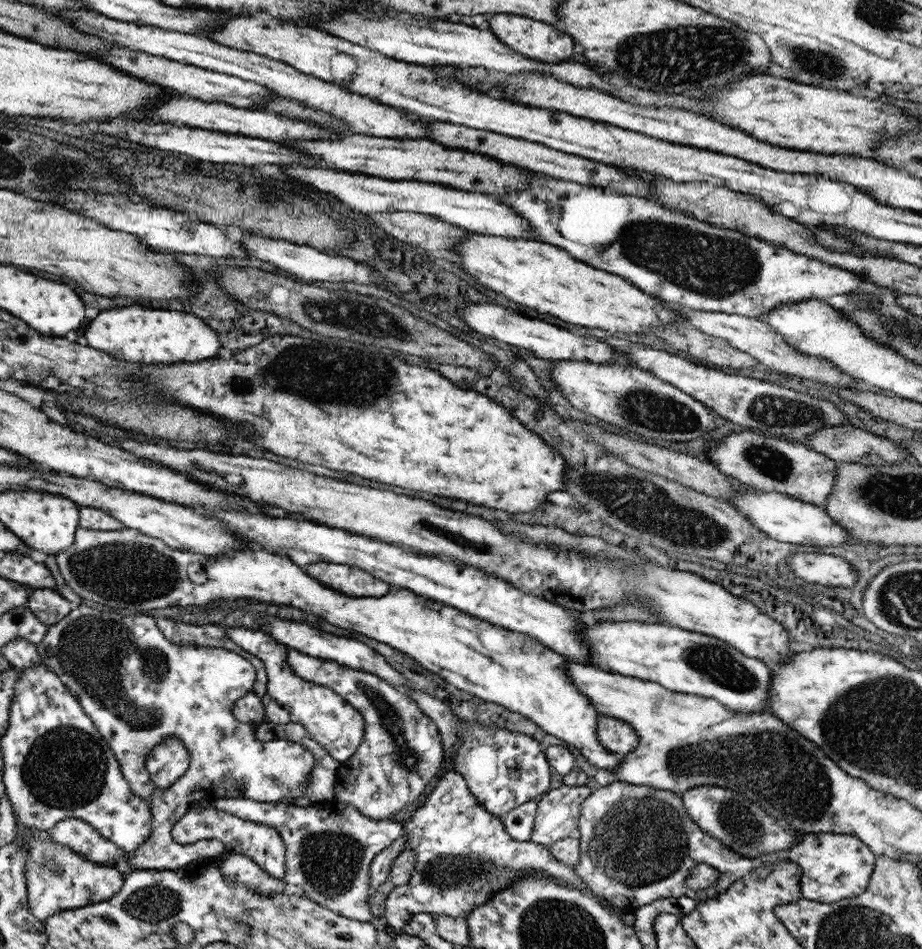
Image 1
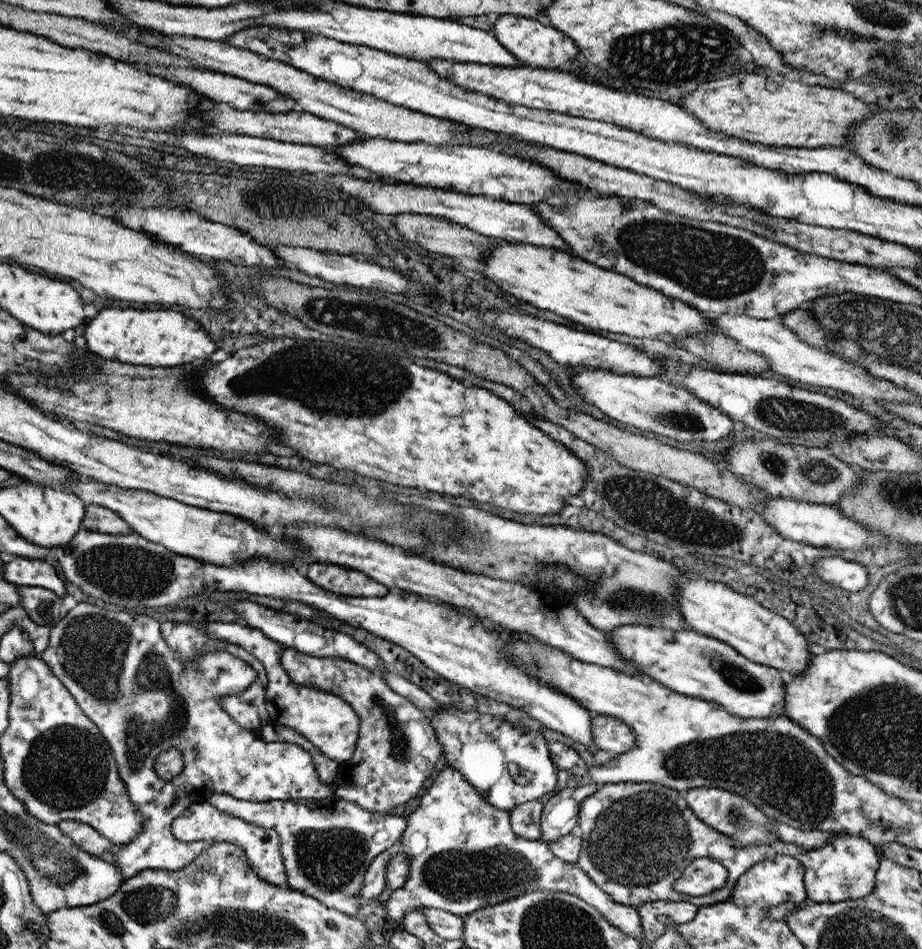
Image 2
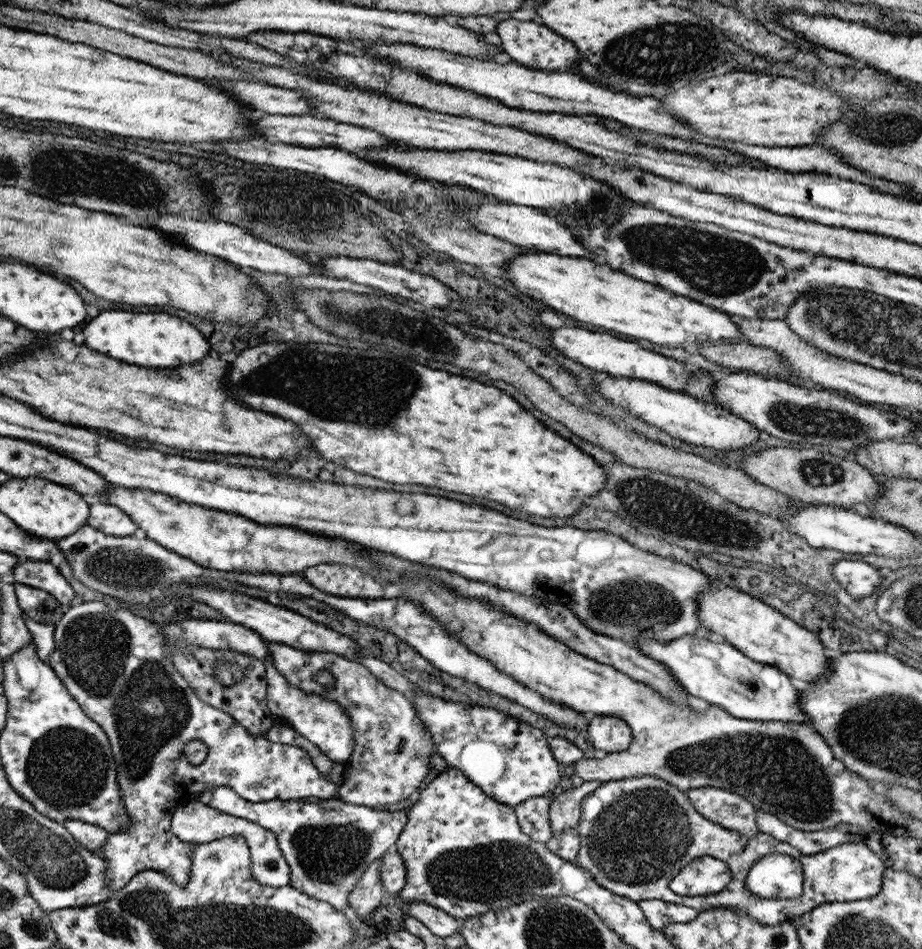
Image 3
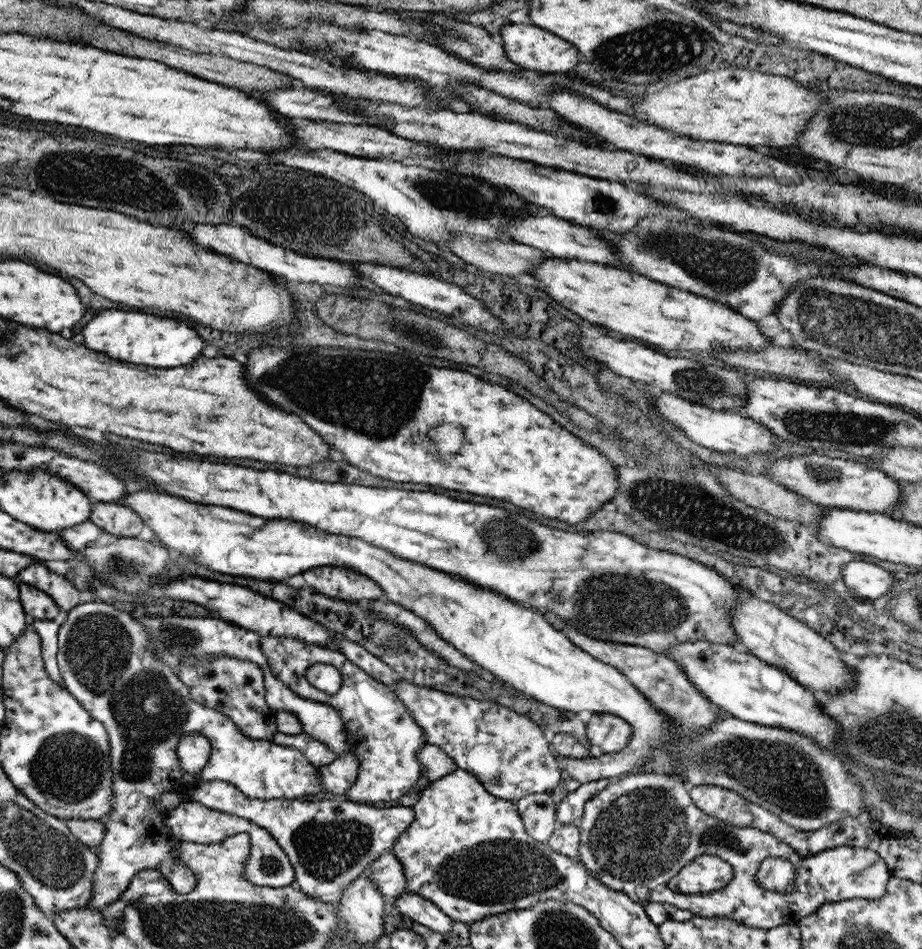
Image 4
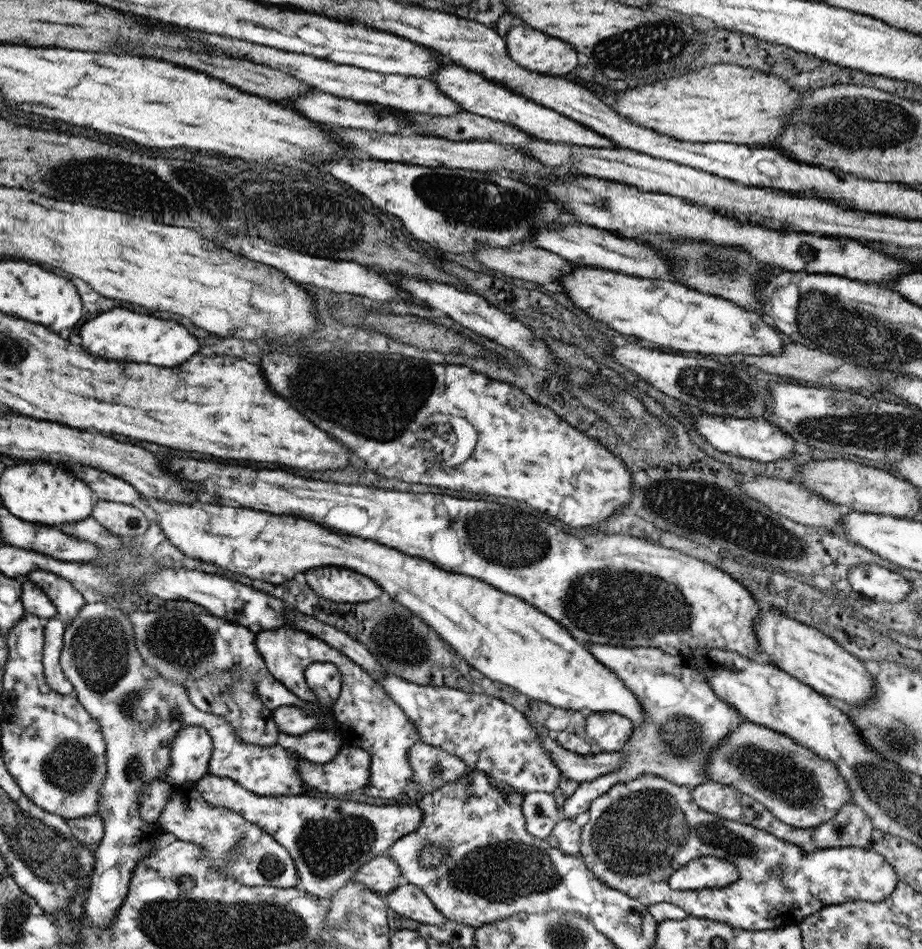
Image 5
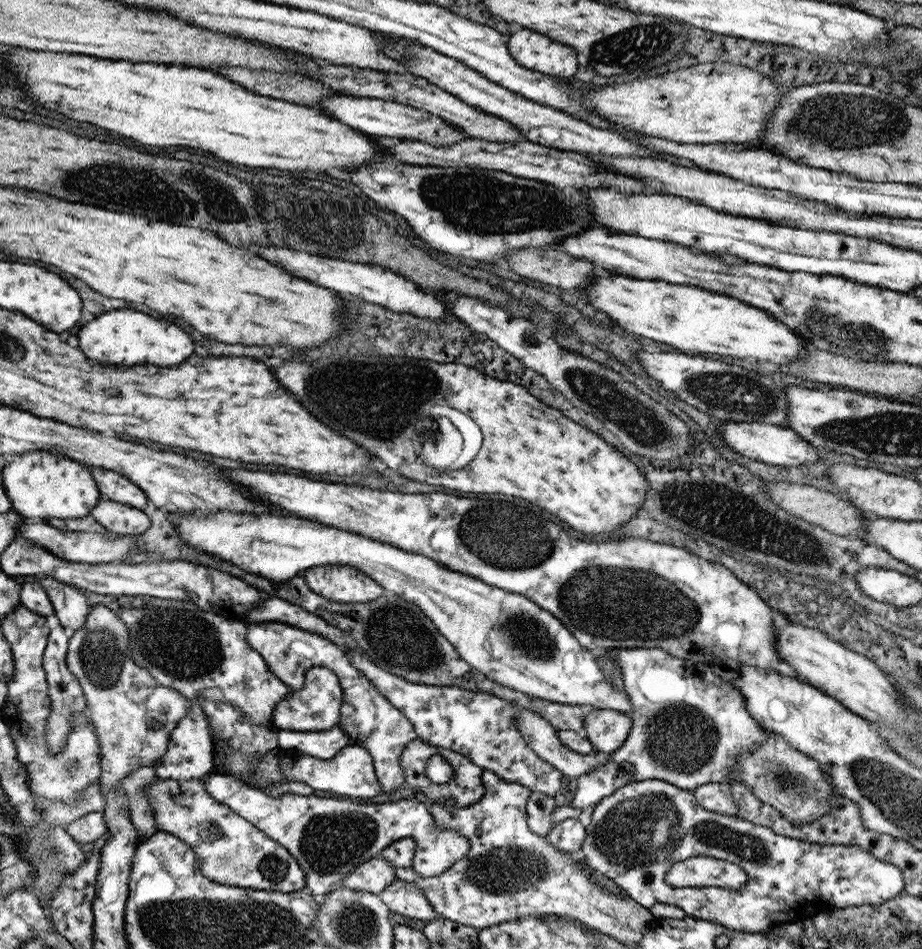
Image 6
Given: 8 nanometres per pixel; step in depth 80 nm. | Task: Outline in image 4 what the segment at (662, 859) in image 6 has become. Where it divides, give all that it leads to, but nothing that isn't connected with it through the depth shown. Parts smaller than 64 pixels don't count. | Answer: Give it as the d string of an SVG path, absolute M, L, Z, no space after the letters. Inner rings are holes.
M635 772L635 774L629 774L623 778L609 780L609 782L597 794L593 795L592 798L588 800L588 803L585 804L582 817L581 824L579 824L578 827L580 830L579 854L576 857L584 868L588 869L589 872L596 877L600 884L608 886L611 890L625 894L625 896L628 896L631 900L637 902L637 904L642 905L648 902L672 904L677 908L688 910L694 915L700 917L729 917L735 922L740 922L741 924L749 925L753 928L768 929L779 925L795 925L797 920L803 918L804 916L813 914L813 912L815 912L823 903L832 903L839 902L840 900L851 899L875 900L885 892L887 882L889 882L889 878L891 878L889 870L887 867L885 867L884 860L868 848L839 846L837 848L826 849L825 851L817 852L809 856L801 856L800 854L797 854L797 852L795 852L791 846L780 842L776 837L770 836L768 833L757 830L757 828L753 828L751 826L737 828L735 825L721 823L721 821L701 813L701 810L697 809L692 804L692 800L690 799L688 793L688 787L681 780L679 780L679 778L673 778L673 776L669 775L652 772ZM699 855L718 856L721 860L724 860L727 864L730 864L731 869L733 869L733 878L731 878L731 881L719 890L711 890L711 892L706 893L697 892L697 894L679 894L669 890L669 888L667 888L667 882L673 876L675 876L679 870L681 870L684 864L687 864L689 861L693 860ZM769 857L786 858L791 864L793 864L794 887L792 890L788 890L788 892L775 892L774 890L765 890L757 885L757 881L755 881L755 878L757 878L757 868L761 866L760 862L763 859Z

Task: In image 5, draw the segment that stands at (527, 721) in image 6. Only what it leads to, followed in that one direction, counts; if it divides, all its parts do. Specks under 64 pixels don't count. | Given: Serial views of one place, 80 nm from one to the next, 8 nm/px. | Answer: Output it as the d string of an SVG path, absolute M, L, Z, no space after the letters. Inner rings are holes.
M531 723L544 751L549 755L551 762L569 780L577 783L595 780L609 772L615 772L620 767L621 752L600 752L599 754L579 755L565 749L555 740L546 735L547 727L543 724Z

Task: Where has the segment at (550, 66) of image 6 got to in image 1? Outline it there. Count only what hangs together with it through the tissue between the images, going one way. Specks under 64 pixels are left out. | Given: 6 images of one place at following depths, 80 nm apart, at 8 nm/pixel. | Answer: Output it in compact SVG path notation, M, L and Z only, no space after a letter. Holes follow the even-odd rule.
M509 13L494 14L488 20L488 30L494 33L510 49L544 63L560 63L572 56L573 41L567 34L561 34L553 26L530 17L522 17Z

